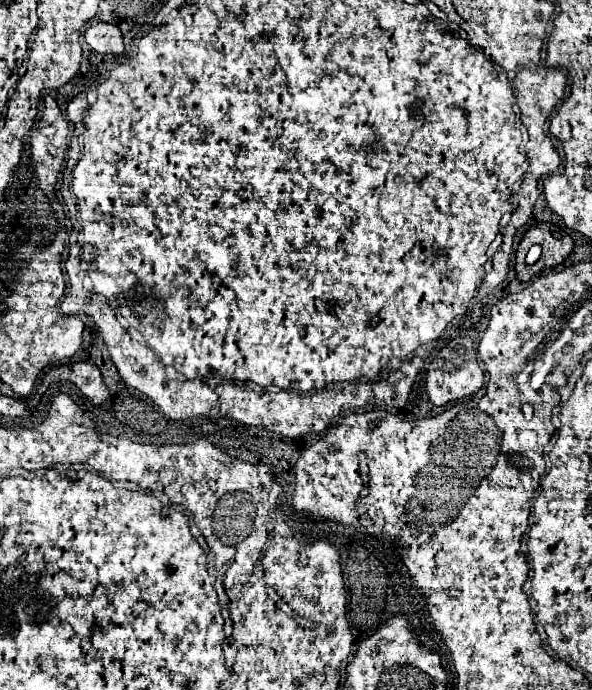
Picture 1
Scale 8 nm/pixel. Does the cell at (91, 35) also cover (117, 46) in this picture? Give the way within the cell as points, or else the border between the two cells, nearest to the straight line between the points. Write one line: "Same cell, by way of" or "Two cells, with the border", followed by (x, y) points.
Same cell, by way of (103, 44)

